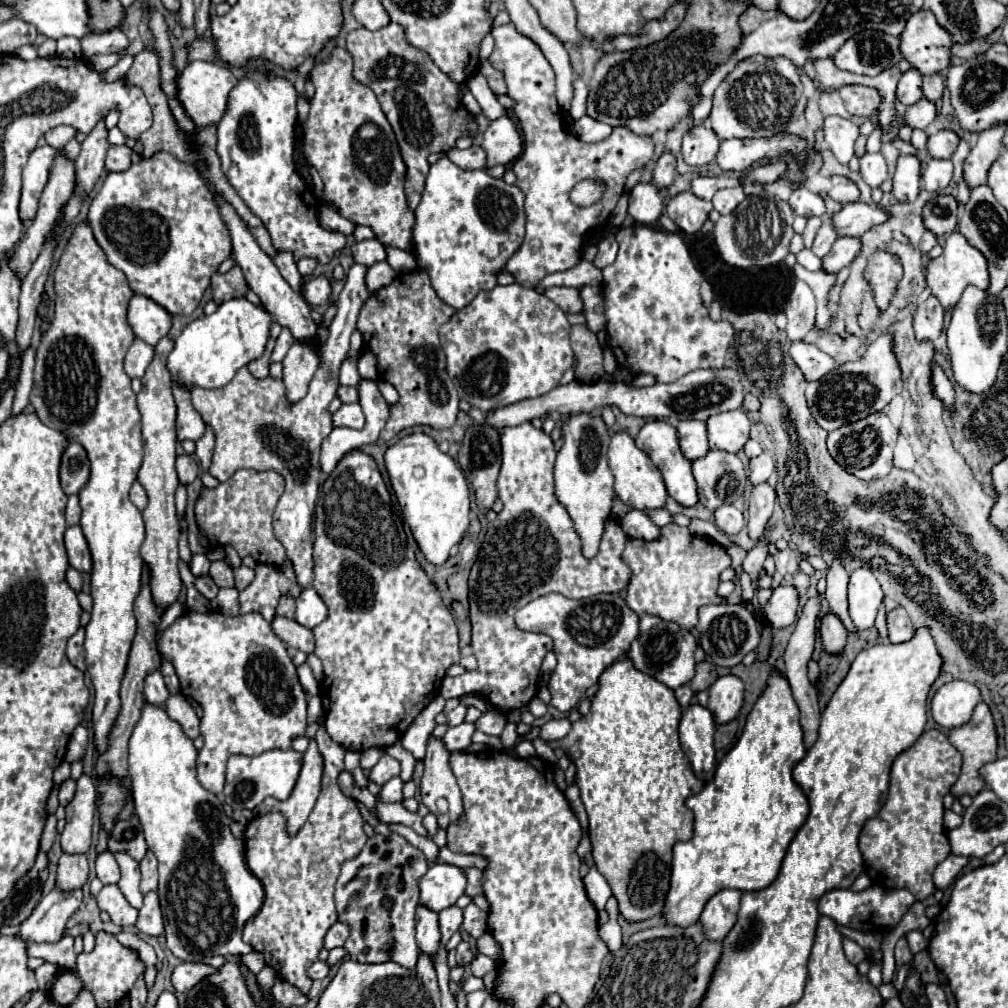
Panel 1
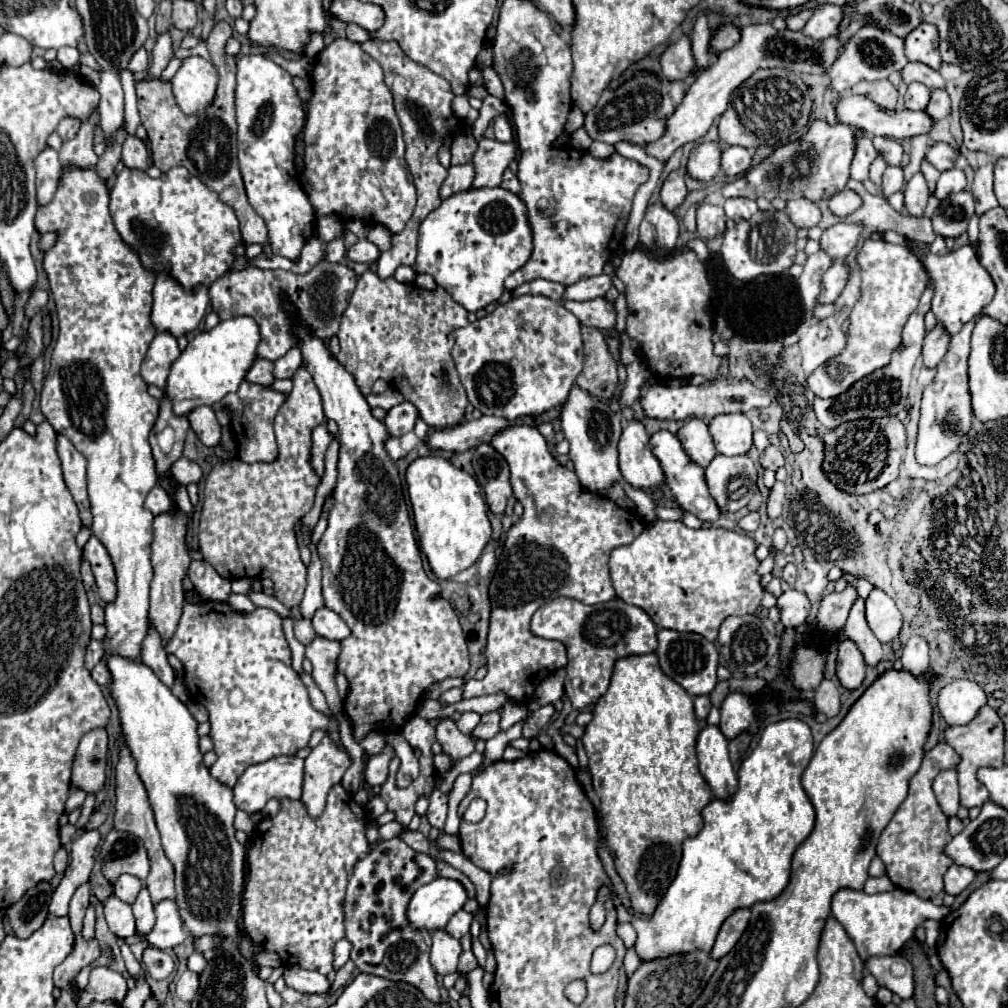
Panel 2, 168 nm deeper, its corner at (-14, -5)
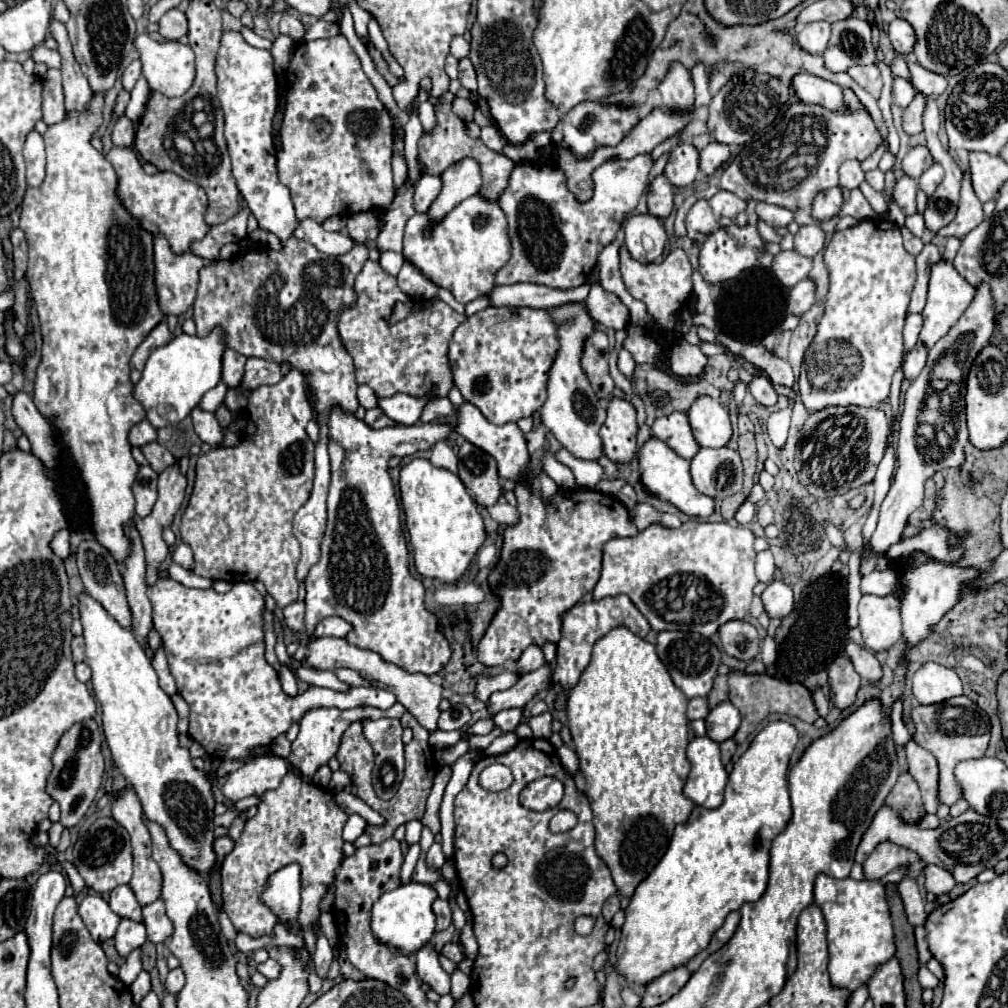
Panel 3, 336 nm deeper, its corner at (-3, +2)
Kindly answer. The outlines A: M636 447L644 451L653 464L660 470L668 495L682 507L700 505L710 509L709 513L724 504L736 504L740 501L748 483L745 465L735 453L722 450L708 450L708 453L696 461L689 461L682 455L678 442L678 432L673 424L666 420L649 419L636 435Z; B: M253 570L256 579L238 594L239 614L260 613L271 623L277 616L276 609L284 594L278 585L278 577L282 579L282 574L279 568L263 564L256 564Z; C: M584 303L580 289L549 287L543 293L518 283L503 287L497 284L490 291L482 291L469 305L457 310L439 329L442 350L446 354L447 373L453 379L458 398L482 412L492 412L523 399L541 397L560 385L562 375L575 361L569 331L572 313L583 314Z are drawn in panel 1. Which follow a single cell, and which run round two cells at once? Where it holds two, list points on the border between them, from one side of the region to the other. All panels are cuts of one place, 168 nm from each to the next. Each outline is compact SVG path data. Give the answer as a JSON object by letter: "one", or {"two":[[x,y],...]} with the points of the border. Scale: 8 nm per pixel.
{"A":{"two":[[692,462],[691,473],[696,483],[696,495],[699,504]]},"B":"one","C":{"two":[[542,293],[556,304],[570,315]]}}

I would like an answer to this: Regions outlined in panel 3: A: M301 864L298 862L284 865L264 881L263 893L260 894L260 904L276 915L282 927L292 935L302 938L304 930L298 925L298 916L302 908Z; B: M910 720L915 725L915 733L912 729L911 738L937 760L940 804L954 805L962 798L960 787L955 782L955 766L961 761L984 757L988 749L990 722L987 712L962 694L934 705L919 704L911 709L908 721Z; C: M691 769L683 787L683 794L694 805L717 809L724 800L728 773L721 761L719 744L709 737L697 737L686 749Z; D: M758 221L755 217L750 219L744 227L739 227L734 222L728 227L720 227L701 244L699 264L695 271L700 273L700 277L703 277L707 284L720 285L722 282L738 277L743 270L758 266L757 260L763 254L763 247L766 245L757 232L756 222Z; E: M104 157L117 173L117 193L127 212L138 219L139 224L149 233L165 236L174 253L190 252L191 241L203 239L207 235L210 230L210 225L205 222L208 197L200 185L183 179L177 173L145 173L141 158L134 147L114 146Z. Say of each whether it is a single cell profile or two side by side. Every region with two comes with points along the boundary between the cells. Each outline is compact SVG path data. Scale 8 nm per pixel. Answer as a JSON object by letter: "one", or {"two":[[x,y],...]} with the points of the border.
{"A":"one","B":"one","C":"one","D":"one","E":"one"}

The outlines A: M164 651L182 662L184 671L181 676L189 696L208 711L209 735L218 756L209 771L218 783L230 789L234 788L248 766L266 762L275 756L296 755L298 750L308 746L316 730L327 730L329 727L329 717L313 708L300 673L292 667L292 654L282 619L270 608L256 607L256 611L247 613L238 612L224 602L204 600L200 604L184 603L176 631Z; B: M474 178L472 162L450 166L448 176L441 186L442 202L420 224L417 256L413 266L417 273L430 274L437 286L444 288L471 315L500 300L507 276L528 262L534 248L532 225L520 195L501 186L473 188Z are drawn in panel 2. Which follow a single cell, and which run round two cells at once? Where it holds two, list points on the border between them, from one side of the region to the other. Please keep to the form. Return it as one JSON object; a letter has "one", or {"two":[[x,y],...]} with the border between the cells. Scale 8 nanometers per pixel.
{"A":"one","B":{"two":[[471,187],[463,188],[442,199]]}}

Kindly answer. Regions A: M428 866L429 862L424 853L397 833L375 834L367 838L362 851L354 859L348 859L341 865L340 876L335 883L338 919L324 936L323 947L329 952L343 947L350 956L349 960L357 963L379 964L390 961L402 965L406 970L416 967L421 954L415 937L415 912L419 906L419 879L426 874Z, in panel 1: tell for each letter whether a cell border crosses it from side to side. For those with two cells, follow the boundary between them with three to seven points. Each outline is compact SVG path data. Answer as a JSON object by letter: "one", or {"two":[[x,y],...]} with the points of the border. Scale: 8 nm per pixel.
{"A":{"two":[[337,921],[342,922],[349,931],[343,946]]}}

